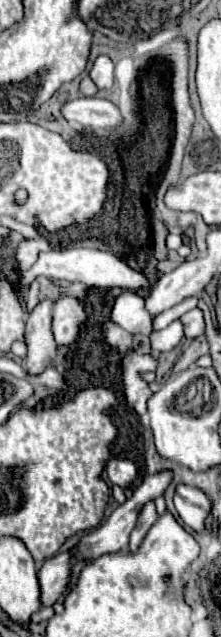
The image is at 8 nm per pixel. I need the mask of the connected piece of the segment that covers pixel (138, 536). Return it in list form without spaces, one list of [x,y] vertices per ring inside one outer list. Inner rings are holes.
[[[149,500],[149,504],[143,504],[141,512],[139,512],[139,518],[137,518],[137,524],[131,532],[131,540],[129,540],[129,550],[135,552],[139,548],[139,544],[143,542],[147,530],[155,524],[157,520],[157,510],[155,510],[155,502]]]

